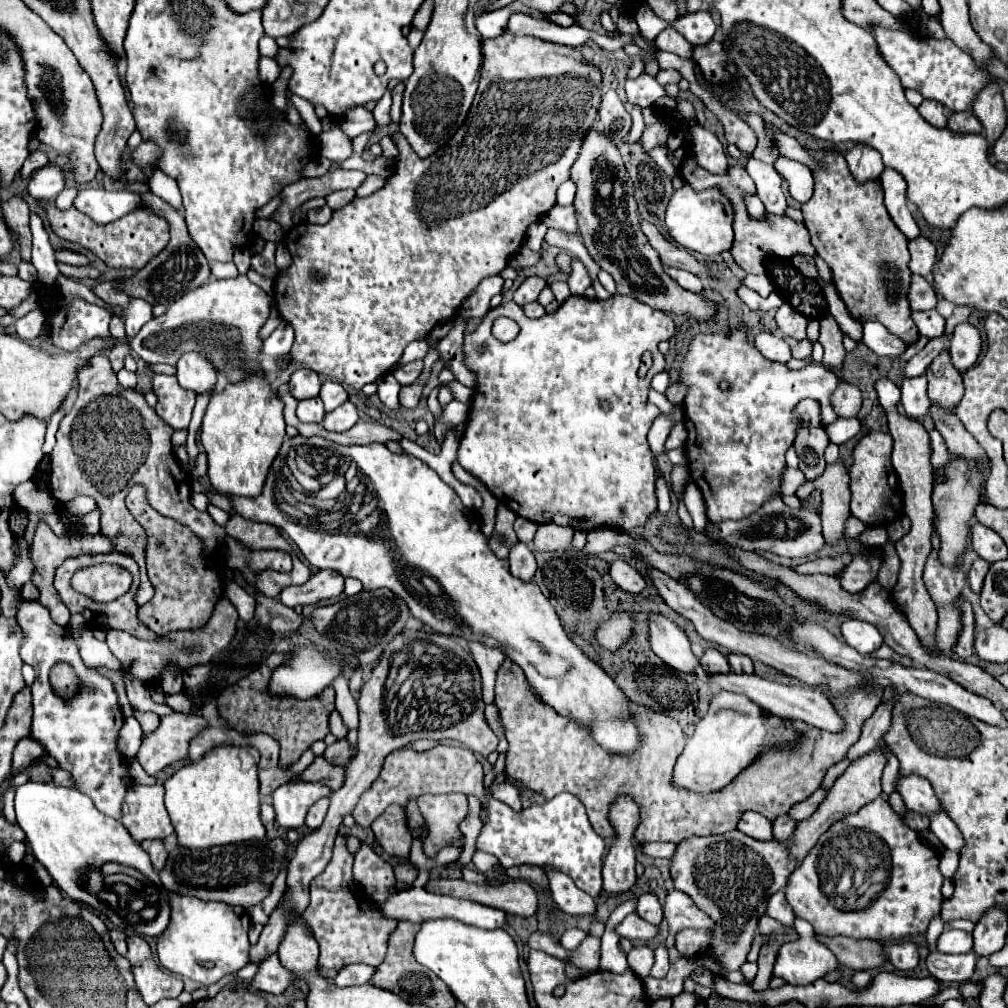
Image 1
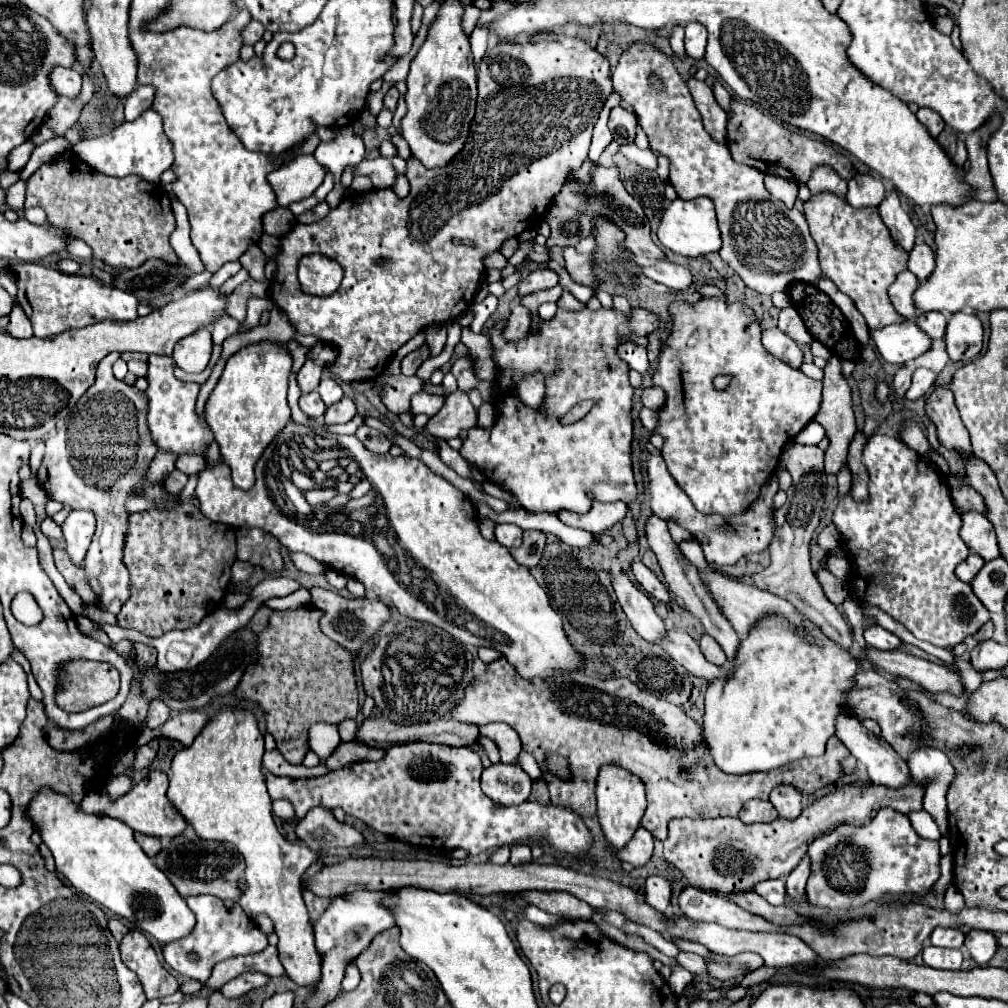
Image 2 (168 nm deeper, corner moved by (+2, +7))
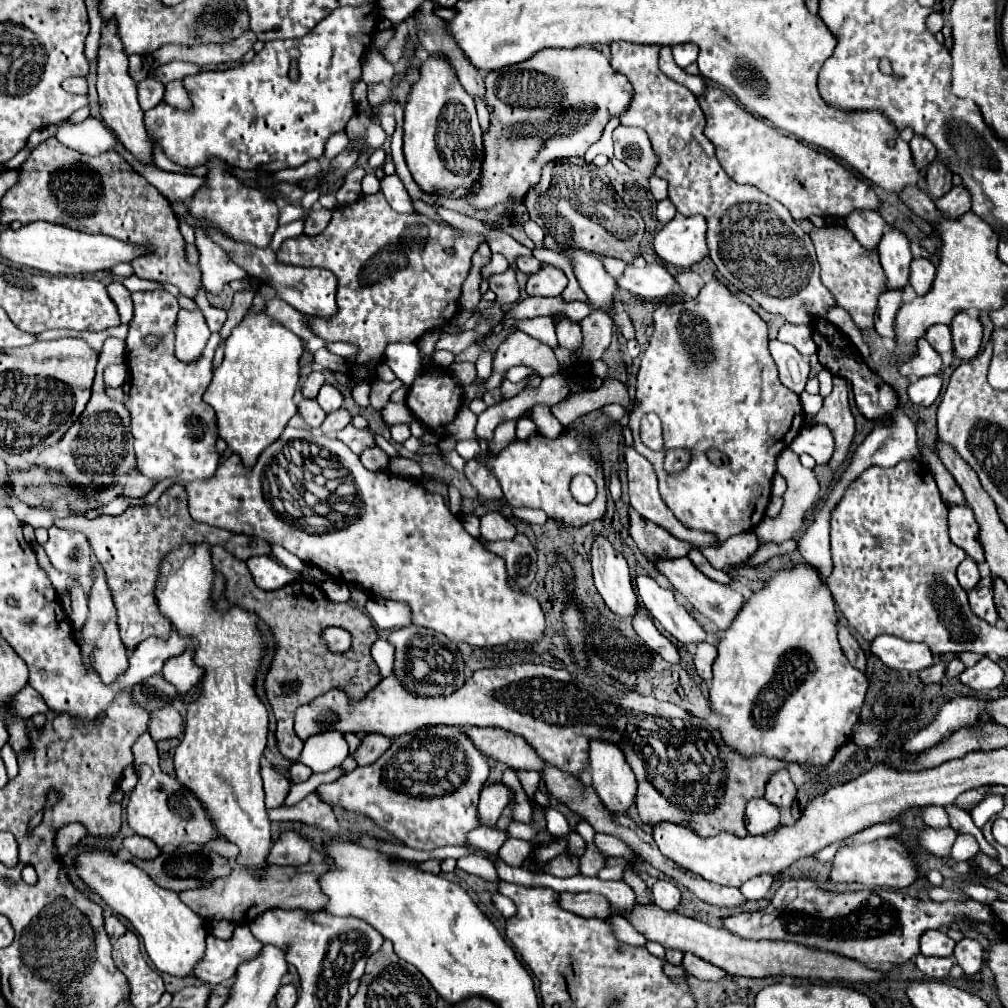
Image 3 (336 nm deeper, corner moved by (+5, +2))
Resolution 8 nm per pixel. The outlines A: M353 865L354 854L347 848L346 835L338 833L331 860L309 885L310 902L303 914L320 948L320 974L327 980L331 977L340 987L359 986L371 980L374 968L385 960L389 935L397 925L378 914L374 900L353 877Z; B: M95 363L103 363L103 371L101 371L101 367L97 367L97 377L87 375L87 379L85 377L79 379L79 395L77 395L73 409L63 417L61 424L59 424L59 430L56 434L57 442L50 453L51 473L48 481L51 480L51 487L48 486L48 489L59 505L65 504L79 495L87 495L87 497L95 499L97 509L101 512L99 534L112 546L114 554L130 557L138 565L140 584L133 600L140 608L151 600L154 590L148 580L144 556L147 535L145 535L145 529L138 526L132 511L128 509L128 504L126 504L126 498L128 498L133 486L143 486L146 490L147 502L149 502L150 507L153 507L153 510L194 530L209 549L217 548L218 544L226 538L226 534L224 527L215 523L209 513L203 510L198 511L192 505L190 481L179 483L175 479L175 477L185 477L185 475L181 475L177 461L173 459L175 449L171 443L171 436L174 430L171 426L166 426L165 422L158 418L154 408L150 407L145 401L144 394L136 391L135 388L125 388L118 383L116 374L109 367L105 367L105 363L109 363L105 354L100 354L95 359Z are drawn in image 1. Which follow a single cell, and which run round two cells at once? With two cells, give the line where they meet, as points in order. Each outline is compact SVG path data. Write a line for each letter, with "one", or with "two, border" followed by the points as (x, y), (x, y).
A: two, border (374, 967), (371, 964), (364, 963), (347, 964), (334, 977), (334, 980)
B: one

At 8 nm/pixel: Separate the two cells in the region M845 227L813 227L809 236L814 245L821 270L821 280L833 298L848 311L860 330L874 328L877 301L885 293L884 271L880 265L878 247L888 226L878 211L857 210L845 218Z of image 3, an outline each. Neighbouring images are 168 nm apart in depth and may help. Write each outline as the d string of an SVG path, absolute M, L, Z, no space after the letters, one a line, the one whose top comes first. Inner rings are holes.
M857 210L845 218L845 227L866 251L878 250L881 237L888 226L878 211Z
M824 226L819 229L813 227L809 236L818 258L822 283L836 299L837 306L848 311L860 330L874 328L877 301L885 293L886 287L886 276L880 265L878 252L863 249L850 230L843 226Z

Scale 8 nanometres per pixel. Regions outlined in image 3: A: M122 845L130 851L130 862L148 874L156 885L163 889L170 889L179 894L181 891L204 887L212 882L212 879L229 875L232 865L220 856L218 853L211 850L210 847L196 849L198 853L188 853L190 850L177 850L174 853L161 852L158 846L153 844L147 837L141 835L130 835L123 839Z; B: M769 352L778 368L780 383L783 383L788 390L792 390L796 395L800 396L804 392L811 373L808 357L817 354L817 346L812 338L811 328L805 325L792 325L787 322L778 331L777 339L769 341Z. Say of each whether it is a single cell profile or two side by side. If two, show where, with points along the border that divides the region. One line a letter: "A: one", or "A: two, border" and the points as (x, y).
A: two, border (161, 852), (155, 857), (148, 859), (132, 856)
B: two, border (777, 338), (793, 345), (807, 357)

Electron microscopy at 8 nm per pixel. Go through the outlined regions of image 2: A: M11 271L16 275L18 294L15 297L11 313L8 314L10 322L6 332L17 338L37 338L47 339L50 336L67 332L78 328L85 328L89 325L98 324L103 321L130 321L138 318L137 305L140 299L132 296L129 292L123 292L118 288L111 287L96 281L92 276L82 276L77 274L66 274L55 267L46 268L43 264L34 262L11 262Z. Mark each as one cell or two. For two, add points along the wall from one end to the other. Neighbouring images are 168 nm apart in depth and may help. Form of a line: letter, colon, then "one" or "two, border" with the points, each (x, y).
A: two, border (15, 299), (28, 318), (34, 335)

